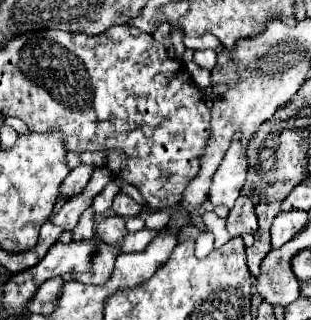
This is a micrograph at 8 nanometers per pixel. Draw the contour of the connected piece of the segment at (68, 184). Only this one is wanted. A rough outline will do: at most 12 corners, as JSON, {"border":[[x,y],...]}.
{"border":[[91,165],[75,167],[61,185],[61,197],[69,199],[91,179]]}

